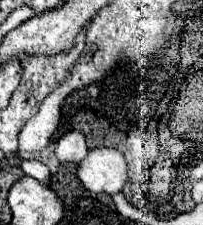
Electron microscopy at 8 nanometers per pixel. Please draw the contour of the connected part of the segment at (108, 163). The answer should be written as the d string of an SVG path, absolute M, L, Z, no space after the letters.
M91 149L79 163L77 175L91 193L119 193L127 181L127 163L117 149Z

